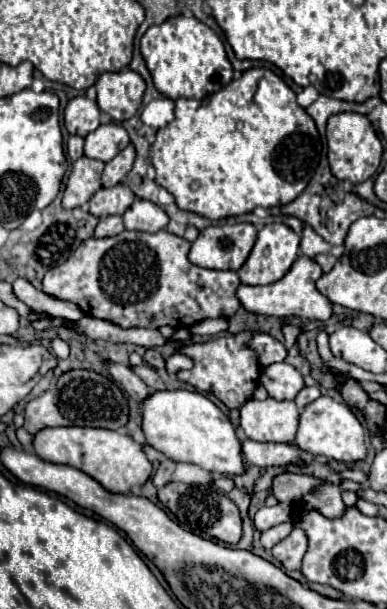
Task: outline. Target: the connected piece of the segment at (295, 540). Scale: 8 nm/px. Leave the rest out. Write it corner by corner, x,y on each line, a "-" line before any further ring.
294,528
282,542
272,548
272,554
286,570
300,570
302,558
306,554
306,534
300,528

